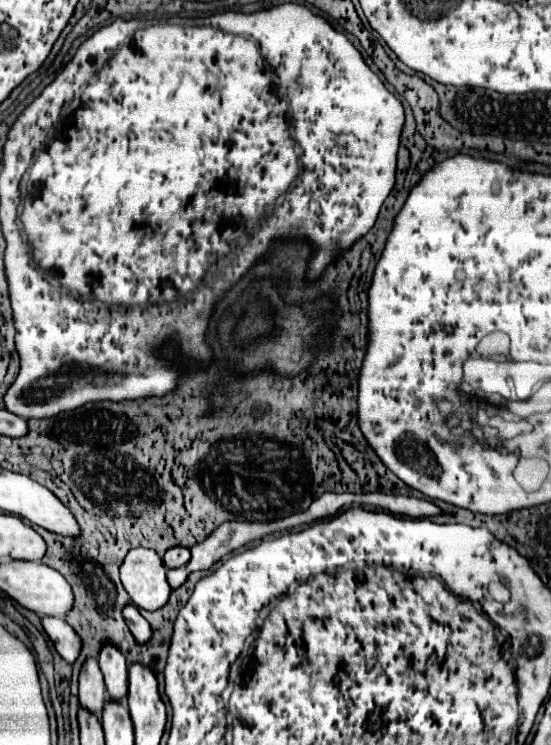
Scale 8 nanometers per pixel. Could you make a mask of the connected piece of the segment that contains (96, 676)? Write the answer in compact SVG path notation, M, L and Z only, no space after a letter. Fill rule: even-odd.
M86 660L78 682L80 682L80 706L88 712L94 712L100 718L106 704L106 686L96 660Z

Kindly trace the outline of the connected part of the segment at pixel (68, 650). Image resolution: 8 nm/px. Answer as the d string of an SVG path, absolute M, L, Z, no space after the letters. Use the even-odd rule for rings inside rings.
M42 618L42 626L44 626L46 634L50 636L50 640L54 642L58 654L66 662L74 664L76 658L80 656L80 650L82 650L82 640L74 632L74 628L62 618Z

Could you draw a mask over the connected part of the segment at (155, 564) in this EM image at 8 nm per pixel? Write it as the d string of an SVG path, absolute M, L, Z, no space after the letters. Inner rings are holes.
M132 548L126 554L120 566L120 580L134 606L142 610L154 612L162 608L172 594L164 560L150 548Z

